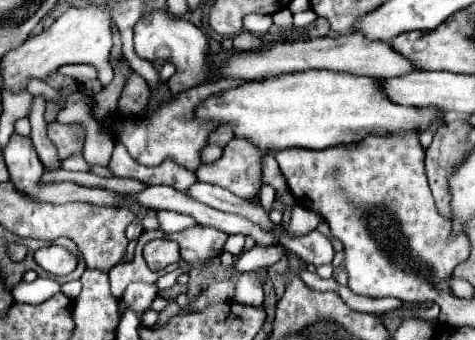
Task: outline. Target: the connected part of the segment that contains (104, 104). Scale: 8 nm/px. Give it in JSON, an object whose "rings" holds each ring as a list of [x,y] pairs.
{"rings":[[[110,56],[110,64],[112,64],[112,68],[114,68],[114,80],[112,80],[112,84],[108,86],[108,88],[102,88],[102,92],[96,96],[96,104],[94,104],[94,108],[92,108],[92,114],[94,114],[94,118],[98,120],[98,122],[102,122],[102,118],[108,114],[108,112],[114,112],[114,108],[116,108],[116,104],[118,104],[118,98],[120,98],[120,92],[122,92],[122,88],[124,88],[124,84],[126,84],[126,78],[122,76],[122,72],[118,72],[118,60],[116,58],[112,58]]]}

